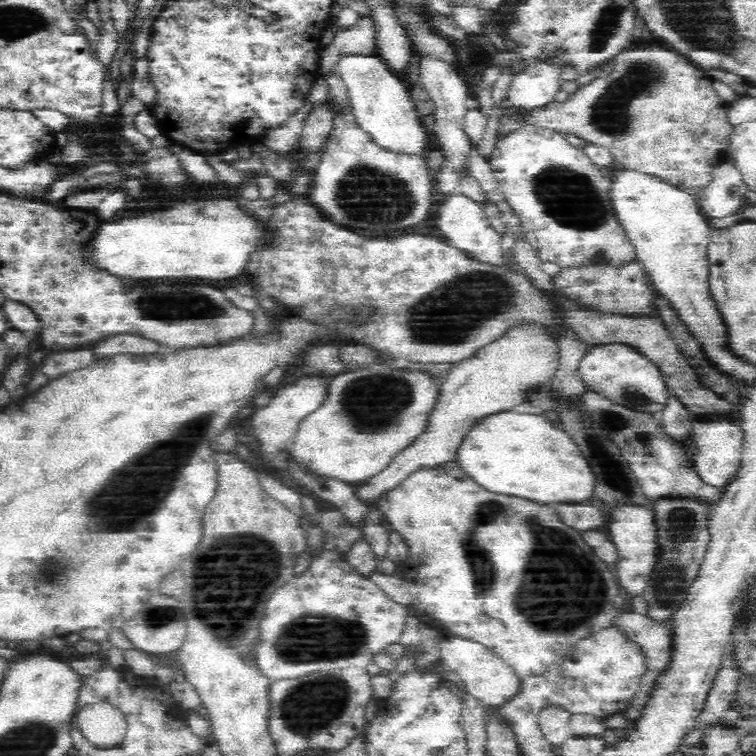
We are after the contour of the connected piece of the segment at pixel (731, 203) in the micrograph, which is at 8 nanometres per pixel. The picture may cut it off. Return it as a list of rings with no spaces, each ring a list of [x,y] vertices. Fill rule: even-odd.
[[[729,160],[714,169],[712,182],[700,189],[696,202],[706,216],[722,218],[740,212],[748,202],[746,192],[740,169]]]

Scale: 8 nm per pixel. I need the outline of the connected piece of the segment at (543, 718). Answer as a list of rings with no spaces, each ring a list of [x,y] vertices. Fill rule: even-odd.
[[[556,705],[544,707],[538,712],[538,728],[548,746],[555,749],[572,737],[569,730],[572,716],[573,714],[564,707],[557,707]]]

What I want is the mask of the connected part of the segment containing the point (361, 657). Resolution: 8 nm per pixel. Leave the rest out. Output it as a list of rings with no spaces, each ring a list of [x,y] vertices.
[[[298,508],[293,512],[300,516],[306,529],[315,527],[321,537],[315,557],[312,558],[310,566],[302,574],[298,574],[294,580],[281,586],[270,596],[267,602],[265,616],[260,622],[263,630],[263,640],[258,650],[256,650],[256,663],[262,672],[266,673],[273,681],[294,680],[302,678],[304,675],[314,674],[314,672],[331,673],[336,670],[365,670],[371,663],[371,658],[376,653],[382,653],[390,644],[400,642],[404,630],[406,630],[406,620],[410,618],[411,606],[395,602],[382,591],[378,585],[354,567],[354,572],[342,572],[340,570],[340,551],[336,536],[324,527],[320,527],[318,520],[312,520],[312,516]]]

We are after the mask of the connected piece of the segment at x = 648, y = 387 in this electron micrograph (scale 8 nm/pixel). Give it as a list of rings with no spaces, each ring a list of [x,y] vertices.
[[[592,345],[589,352],[581,358],[578,371],[588,392],[632,410],[659,415],[664,403],[669,401],[669,392],[666,391],[666,384],[659,369],[648,357],[639,354],[630,345]]]

